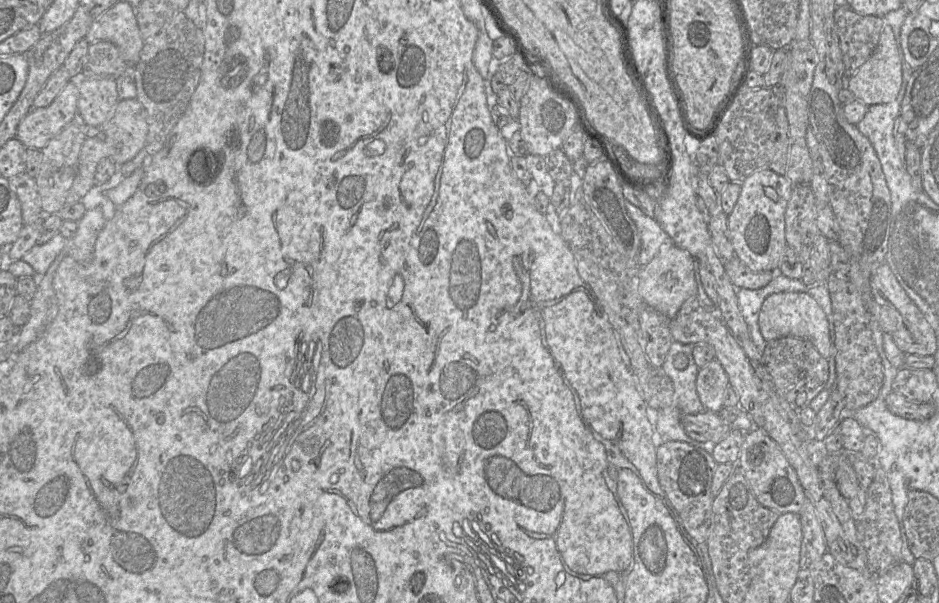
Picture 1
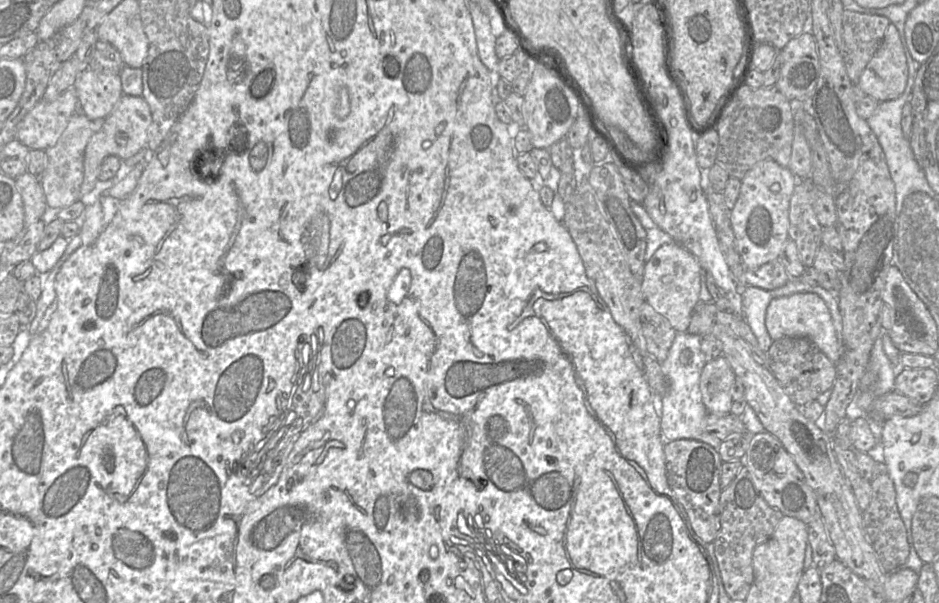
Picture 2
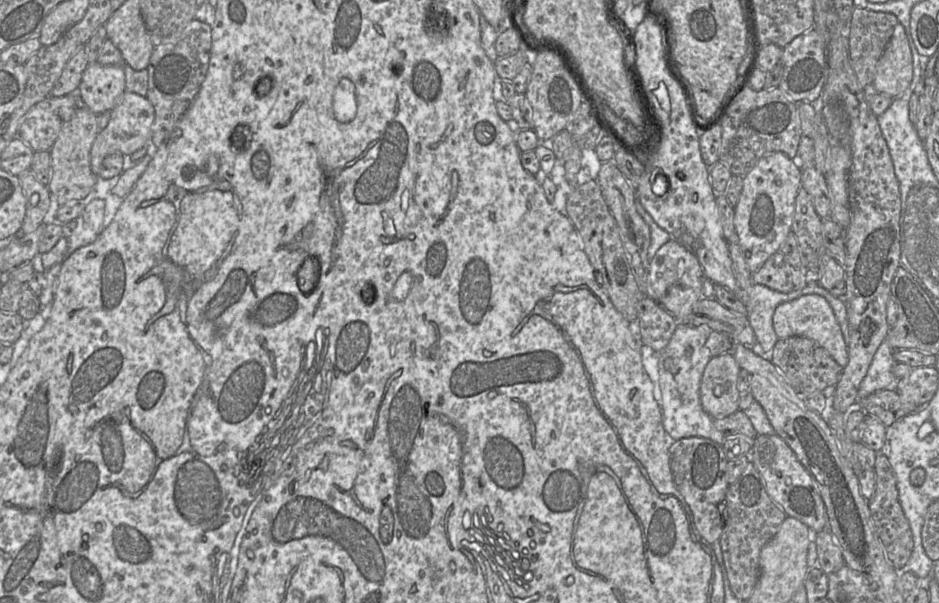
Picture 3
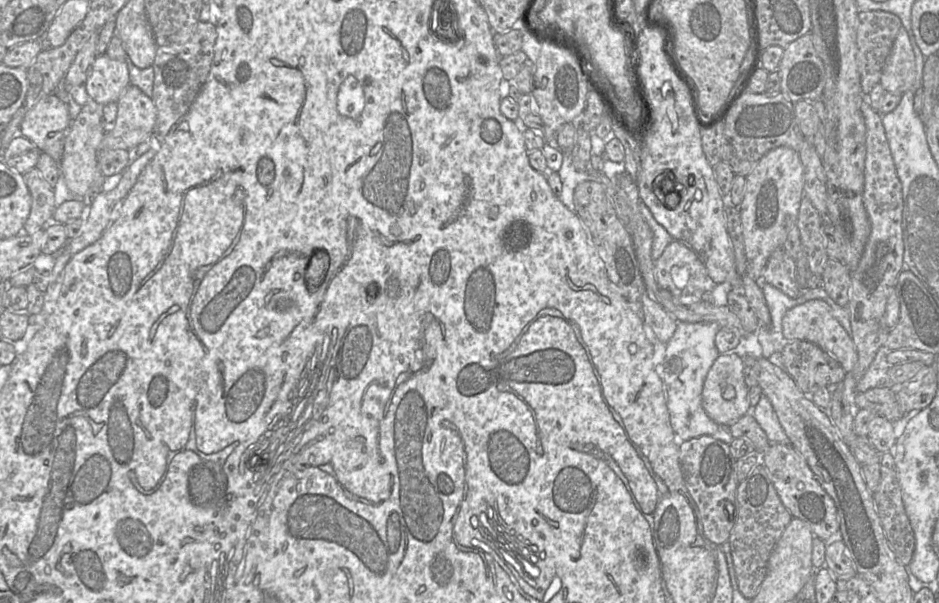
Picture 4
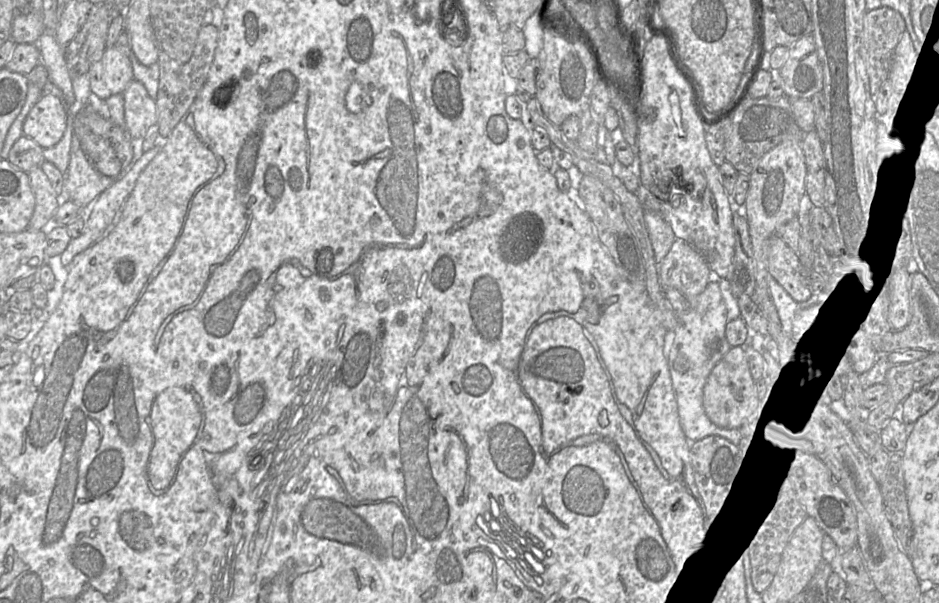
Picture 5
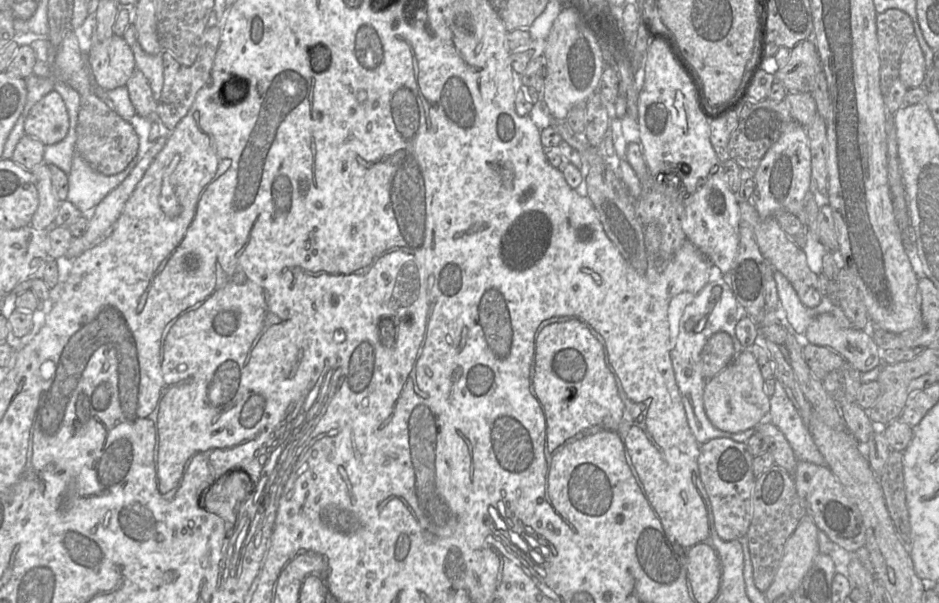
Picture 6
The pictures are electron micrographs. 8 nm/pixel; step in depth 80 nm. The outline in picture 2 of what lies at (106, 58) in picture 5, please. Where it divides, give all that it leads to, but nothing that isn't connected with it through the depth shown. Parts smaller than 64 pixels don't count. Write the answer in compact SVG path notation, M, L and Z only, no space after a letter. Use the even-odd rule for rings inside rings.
M86 69L75 84L84 114L91 121L106 118L123 95L120 74Z

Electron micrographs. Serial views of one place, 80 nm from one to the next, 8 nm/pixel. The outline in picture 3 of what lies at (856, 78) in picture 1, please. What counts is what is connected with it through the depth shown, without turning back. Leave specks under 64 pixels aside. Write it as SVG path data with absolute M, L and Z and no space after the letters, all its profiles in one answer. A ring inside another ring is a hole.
M898 23L877 63L871 88L894 98L908 88L912 76L912 53L905 29Z

